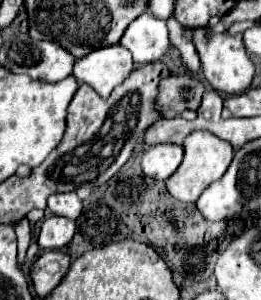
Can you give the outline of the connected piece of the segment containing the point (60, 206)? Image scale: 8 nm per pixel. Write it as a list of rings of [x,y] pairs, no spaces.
[[[75,191],[71,193],[55,193],[47,201],[47,209],[53,215],[67,217],[67,219],[77,219],[81,215],[81,201]]]

